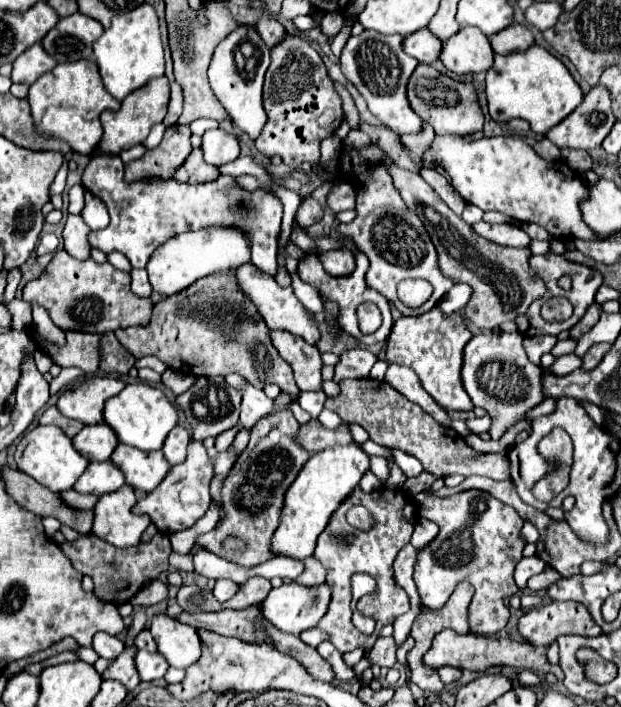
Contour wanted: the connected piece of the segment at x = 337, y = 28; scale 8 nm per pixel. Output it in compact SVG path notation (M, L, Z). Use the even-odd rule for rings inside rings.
M327 12L321 20L319 30L327 36L327 38L335 38L343 28L343 12Z

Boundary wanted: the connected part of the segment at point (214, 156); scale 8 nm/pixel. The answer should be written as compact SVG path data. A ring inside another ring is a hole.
M221 128L207 130L203 134L203 146L201 148L205 152L205 162L209 162L213 166L223 166L223 164L235 160L241 152L239 140Z

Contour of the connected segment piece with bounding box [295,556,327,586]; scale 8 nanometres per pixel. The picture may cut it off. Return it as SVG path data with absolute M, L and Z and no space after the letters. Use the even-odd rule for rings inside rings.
M309 556L307 560L305 560L305 570L303 570L303 574L295 580L297 584L321 584L321 582L325 582L325 568L323 568L323 564L315 558L315 556Z

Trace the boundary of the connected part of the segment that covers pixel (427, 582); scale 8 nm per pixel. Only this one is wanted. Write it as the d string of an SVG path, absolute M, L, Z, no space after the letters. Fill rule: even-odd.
M467 490L451 498L427 496L425 492L415 496L417 512L423 518L433 520L441 530L437 538L417 556L415 584L419 588L421 602L429 608L441 608L459 582L469 582L475 588L469 606L469 626L475 634L497 634L509 620L509 608L505 600L519 588L513 580L513 570L523 558L525 540L521 538L523 518L515 508L499 502L487 492Z

